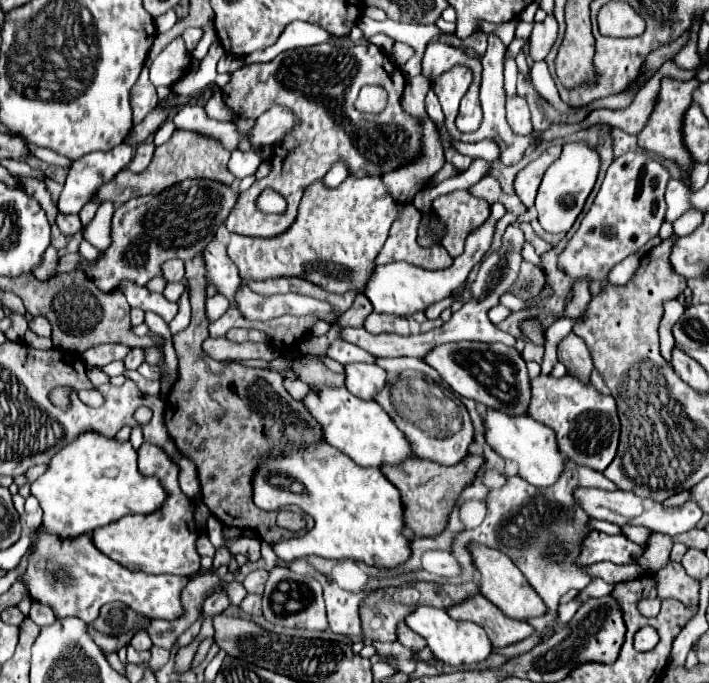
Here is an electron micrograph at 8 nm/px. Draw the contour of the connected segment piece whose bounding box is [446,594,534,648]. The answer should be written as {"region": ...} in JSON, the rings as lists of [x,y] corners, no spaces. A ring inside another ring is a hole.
{"region":[[[474,594],[466,598],[466,602],[460,602],[456,606],[450,606],[446,610],[452,618],[458,620],[472,620],[478,626],[482,626],[492,642],[494,648],[514,644],[518,640],[524,640],[534,632],[534,628],[522,620],[512,620],[504,616],[490,600],[486,600],[482,594]]]}

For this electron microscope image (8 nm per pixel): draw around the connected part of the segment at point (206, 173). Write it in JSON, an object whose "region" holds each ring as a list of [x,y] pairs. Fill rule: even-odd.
{"region":[[[176,130],[166,144],[156,148],[154,158],[144,172],[126,176],[126,170],[120,170],[118,176],[114,176],[114,180],[110,180],[110,182],[102,184],[102,188],[98,188],[98,196],[94,196],[94,200],[96,202],[110,200],[116,204],[124,204],[136,196],[158,194],[164,188],[170,188],[186,178],[210,178],[210,180],[218,180],[218,182],[230,186],[234,182],[234,176],[226,168],[228,158],[230,158],[230,152],[226,152],[222,148],[222,144],[218,144],[218,140],[206,140],[204,136],[198,136],[196,132]]]}

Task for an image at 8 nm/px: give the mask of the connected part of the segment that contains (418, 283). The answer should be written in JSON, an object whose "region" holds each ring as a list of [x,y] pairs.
{"region":[[[494,202],[490,208],[490,216],[488,220],[474,232],[474,236],[470,234],[470,238],[466,240],[466,250],[462,256],[458,256],[454,260],[454,264],[442,272],[428,272],[422,270],[418,266],[412,266],[408,262],[392,262],[392,264],[384,264],[384,266],[376,266],[374,274],[370,276],[368,284],[366,284],[366,298],[370,298],[374,312],[384,312],[384,314],[396,314],[396,316],[412,316],[416,310],[426,310],[430,304],[444,300],[452,294],[454,288],[458,288],[470,274],[472,266],[478,264],[482,260],[482,256],[488,252],[490,242],[492,242],[492,234],[494,234],[494,224],[498,218],[502,218],[506,214],[506,208],[500,202]]]}

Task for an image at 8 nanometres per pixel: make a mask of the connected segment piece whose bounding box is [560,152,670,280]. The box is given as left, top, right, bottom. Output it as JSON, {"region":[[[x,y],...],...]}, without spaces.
{"region":[[[626,152],[618,156],[608,168],[590,212],[560,254],[560,266],[564,272],[574,280],[580,280],[582,276],[588,276],[590,280],[606,280],[612,266],[628,258],[650,238],[658,236],[666,212],[664,190],[668,180],[668,168],[646,152]]]}

